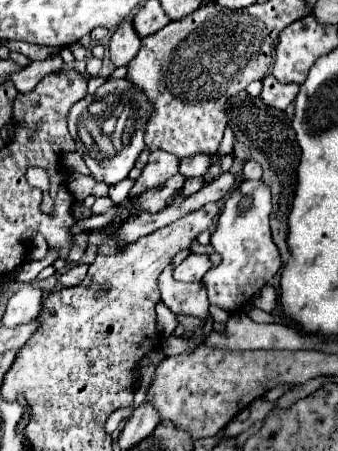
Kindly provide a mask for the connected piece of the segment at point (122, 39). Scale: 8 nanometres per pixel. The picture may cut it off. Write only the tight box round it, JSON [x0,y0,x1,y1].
[108,21,142,67]

